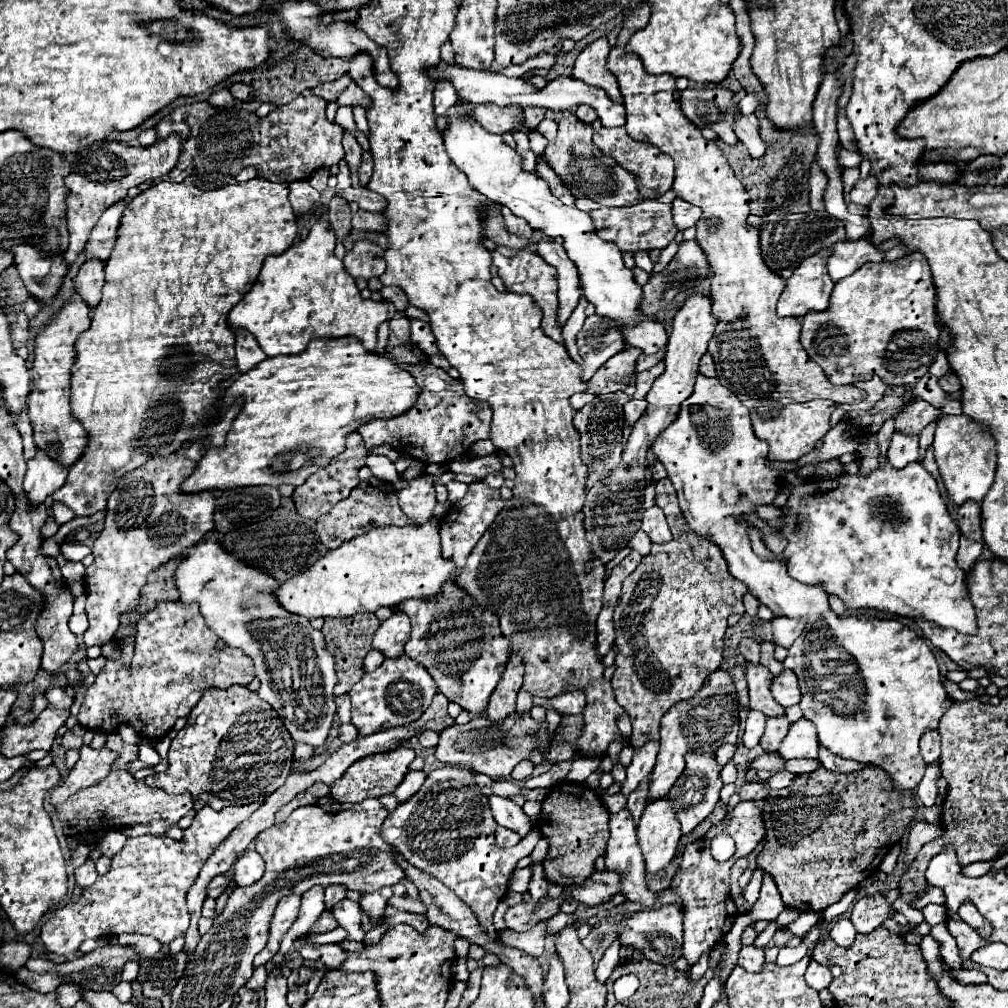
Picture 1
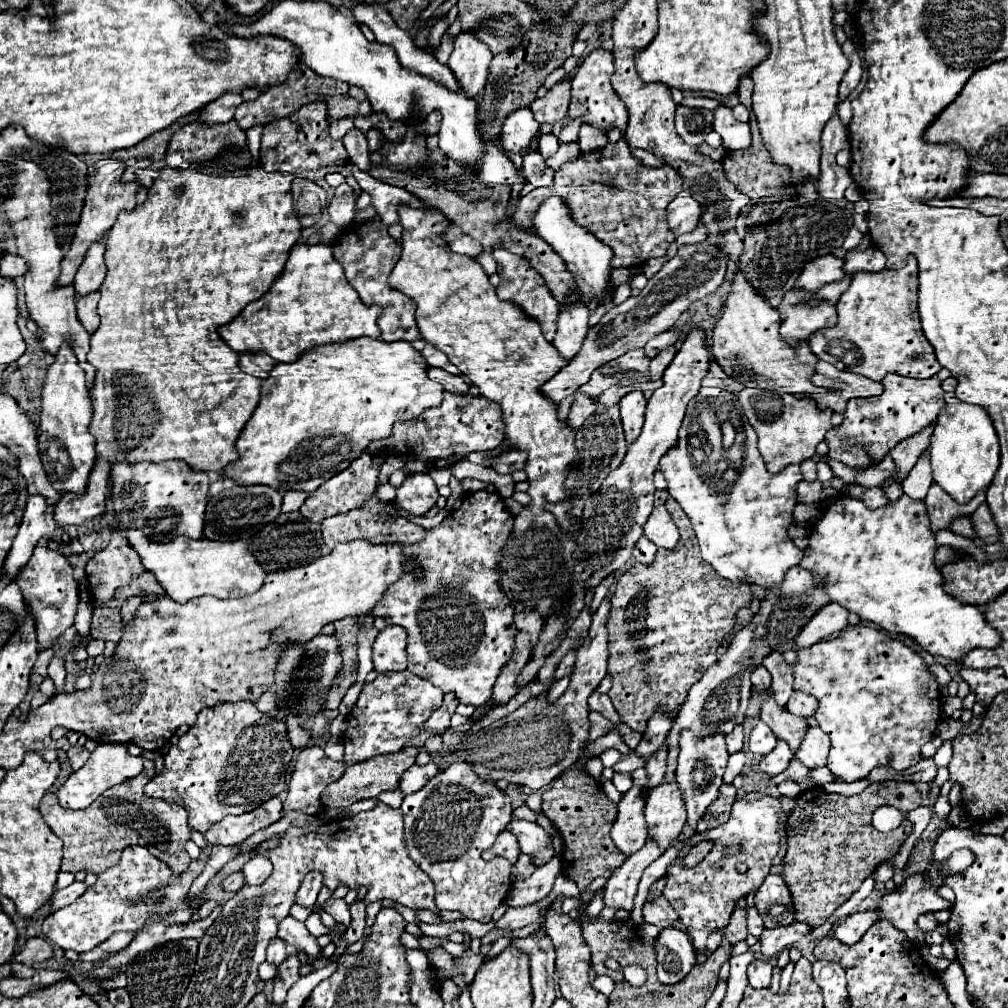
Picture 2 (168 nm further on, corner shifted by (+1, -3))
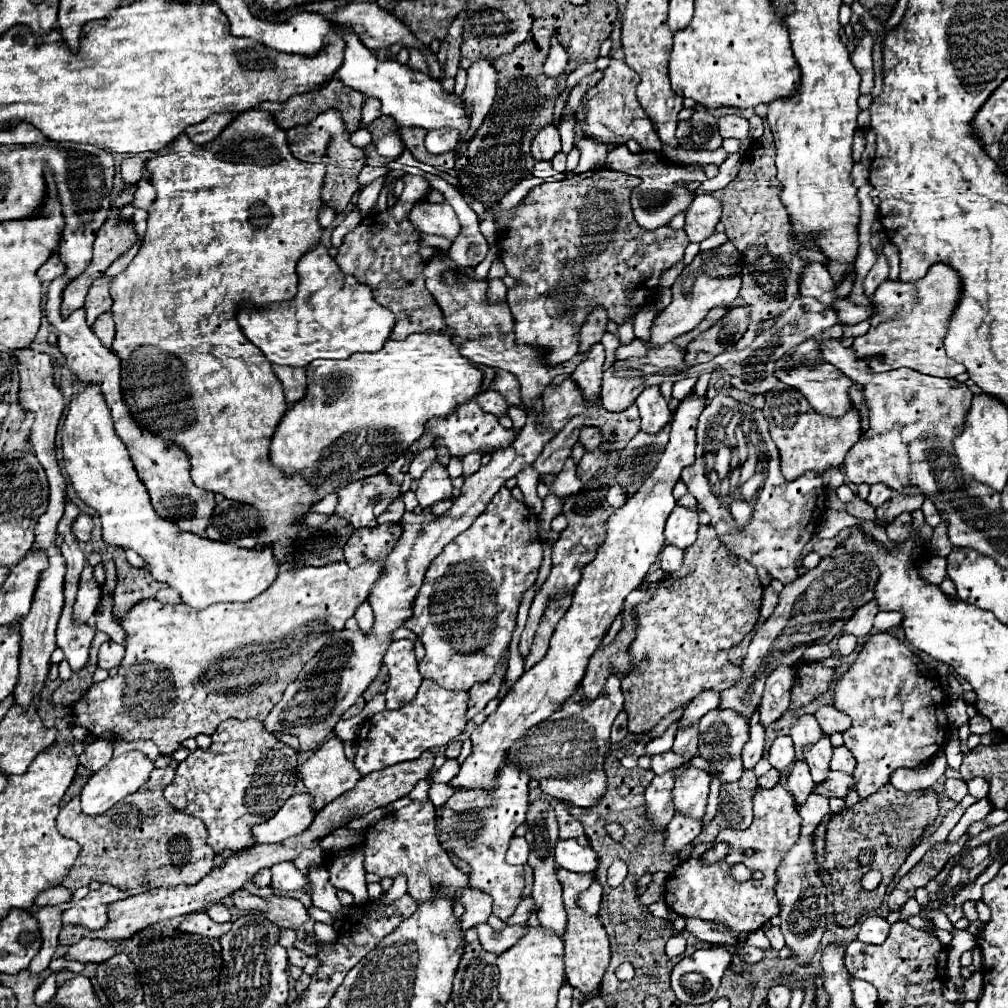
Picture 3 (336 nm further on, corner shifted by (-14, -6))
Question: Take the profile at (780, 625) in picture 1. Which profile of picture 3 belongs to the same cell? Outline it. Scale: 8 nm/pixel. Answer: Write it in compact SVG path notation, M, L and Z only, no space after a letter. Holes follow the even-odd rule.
M876 601L866 603L864 607L860 607L860 611L856 611L842 627L842 635L854 635L854 637L864 637L872 631L872 621L874 615L878 613L878 605Z

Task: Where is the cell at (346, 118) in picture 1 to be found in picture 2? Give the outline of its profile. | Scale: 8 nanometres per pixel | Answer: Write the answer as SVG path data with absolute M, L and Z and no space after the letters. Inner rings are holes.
M355 128L343 138L343 146L347 148L347 154L351 156L351 160L357 160L357 166L363 170L363 172L369 172L371 170L371 164L369 164L369 146L367 146L367 138L365 134L357 132Z

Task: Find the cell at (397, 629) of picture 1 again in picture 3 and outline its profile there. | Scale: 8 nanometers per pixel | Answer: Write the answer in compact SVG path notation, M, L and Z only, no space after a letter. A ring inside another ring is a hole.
M410 639L390 643L384 655L384 665L390 673L386 689L386 707L398 709L414 699L416 689L422 681L422 675L418 673L418 661L414 657L414 643Z

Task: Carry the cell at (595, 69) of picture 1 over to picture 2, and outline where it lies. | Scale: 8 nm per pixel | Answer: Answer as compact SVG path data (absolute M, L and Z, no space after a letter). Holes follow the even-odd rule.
M597 48L593 50L577 68L577 74L573 78L571 86L571 104L569 104L569 118L583 118L583 124L591 124L603 132L609 132L611 128L619 128L625 138L627 128L627 108L613 90L609 78L615 72L613 66L613 54Z

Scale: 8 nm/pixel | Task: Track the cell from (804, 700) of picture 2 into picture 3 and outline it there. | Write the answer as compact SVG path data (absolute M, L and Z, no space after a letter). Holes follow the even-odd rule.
M822 705L822 707L818 707L816 721L820 723L820 727L822 727L822 731L826 735L832 735L834 731L840 731L842 733L850 725L848 715L844 715L838 709L834 709L834 705Z

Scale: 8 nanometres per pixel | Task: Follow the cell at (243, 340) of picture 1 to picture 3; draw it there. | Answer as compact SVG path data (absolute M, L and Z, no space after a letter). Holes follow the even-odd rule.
M272 364L272 368L282 383L288 403L294 403L306 393L306 368Z

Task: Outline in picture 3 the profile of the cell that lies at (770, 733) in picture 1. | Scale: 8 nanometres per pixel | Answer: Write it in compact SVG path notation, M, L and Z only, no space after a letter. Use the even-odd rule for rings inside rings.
M796 761L792 765L792 771L788 773L786 777L786 789L794 795L794 803L796 807L804 803L804 799L812 793L812 777L810 777L810 771L808 771L808 765L804 761Z

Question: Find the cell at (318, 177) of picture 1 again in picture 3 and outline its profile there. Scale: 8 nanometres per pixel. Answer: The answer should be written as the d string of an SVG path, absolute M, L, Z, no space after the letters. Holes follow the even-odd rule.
M364 167L362 171L360 171L360 175L358 175L358 183L364 187L364 185L368 185L368 183L372 183L376 177L380 177L380 175L384 175L384 173L388 173L388 169L386 167Z

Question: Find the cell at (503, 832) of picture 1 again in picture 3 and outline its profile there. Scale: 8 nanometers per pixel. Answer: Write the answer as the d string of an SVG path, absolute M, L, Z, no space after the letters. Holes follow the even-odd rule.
M514 837L506 851L506 863L510 865L524 865L528 859L528 843L524 837Z

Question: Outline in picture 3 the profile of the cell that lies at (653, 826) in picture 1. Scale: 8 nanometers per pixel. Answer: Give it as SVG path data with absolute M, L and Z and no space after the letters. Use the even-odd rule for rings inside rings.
M686 769L674 783L672 801L674 811L680 815L688 815L690 819L702 819L706 811L708 799L708 785L710 785L708 771L702 769Z

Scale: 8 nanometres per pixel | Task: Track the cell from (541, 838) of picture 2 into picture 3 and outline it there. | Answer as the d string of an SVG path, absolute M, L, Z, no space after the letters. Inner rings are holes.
M558 839L556 843L556 867L576 871L576 873L594 873L598 857L590 847L582 847L576 839Z

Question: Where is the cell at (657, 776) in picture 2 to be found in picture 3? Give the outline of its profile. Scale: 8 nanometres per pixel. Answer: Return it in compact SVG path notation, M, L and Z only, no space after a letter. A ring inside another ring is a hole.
M692 725L692 727L680 729L674 739L672 753L682 755L682 757L694 757L696 751L698 751L698 727Z

